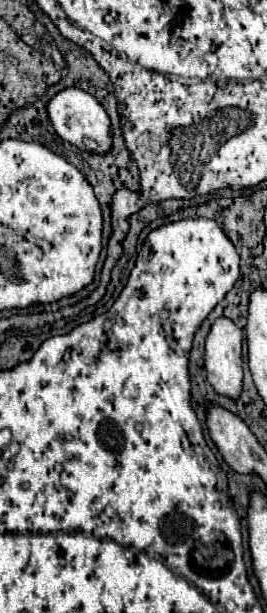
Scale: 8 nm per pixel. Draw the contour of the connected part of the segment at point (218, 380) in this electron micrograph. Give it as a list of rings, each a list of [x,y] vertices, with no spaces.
[[[219,317],[205,341],[205,371],[211,387],[233,401],[243,393],[241,329],[225,317]]]

